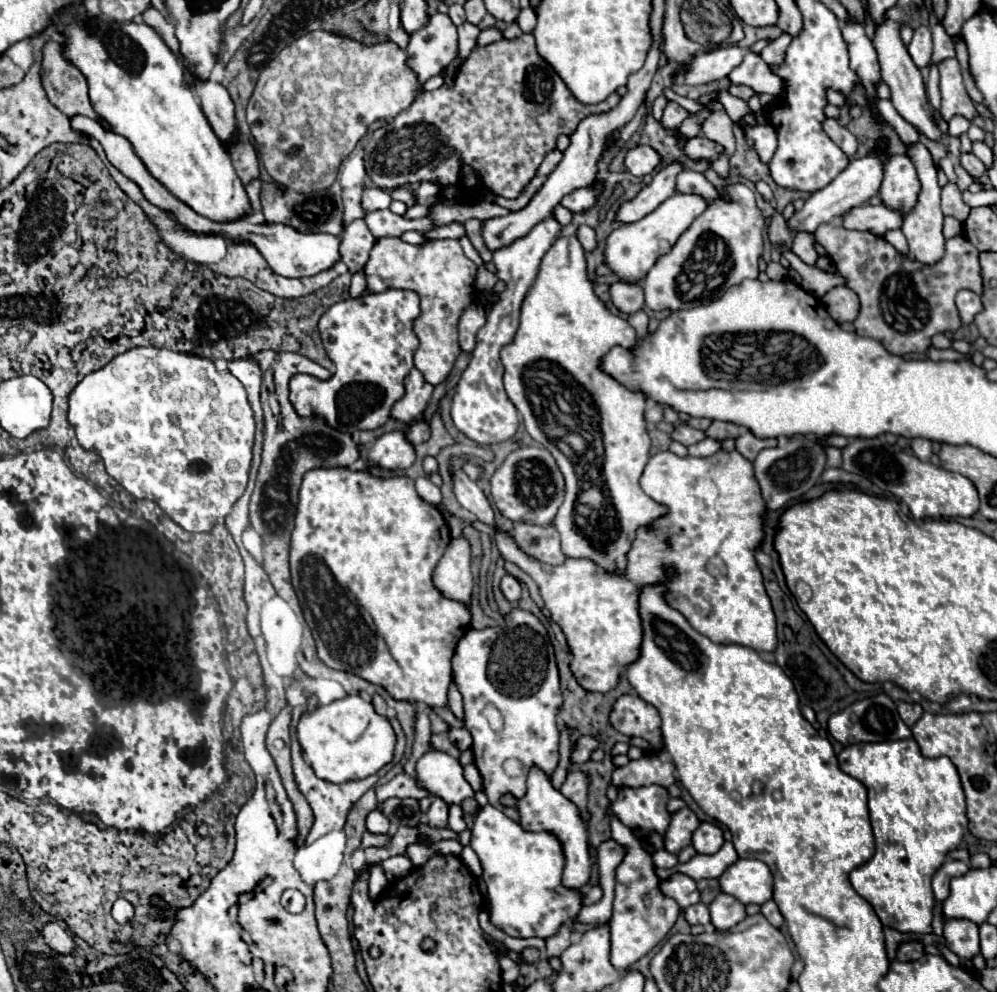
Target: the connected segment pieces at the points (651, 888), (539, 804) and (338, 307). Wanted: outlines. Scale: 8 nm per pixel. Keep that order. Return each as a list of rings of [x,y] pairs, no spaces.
[[[610,814],[612,838],[626,850],[622,862],[616,868],[616,898],[614,912],[610,918],[610,934],[612,934],[612,966],[628,970],[634,962],[638,962],[644,954],[648,954],[674,926],[680,916],[680,906],[674,898],[664,896],[660,890],[660,878],[656,876],[655,865],[648,854],[636,854],[638,838],[626,828],[620,820]]]
[[[530,768],[528,772],[528,792],[522,800],[518,800],[518,810],[520,810],[520,824],[524,830],[536,832],[536,830],[548,830],[558,836],[564,848],[566,856],[566,866],[564,866],[564,876],[562,884],[568,888],[582,888],[588,878],[590,878],[590,844],[588,844],[588,824],[582,820],[578,806],[572,800],[566,800],[560,790],[552,786],[552,780],[546,772],[540,768]]]
[[[386,290],[386,292],[378,292],[378,294],[364,294],[364,296],[358,296],[358,298],[348,298],[344,302],[338,302],[334,304],[318,322],[318,328],[320,328],[320,338],[324,342],[324,348],[326,348],[326,354],[330,356],[330,360],[334,362],[336,366],[336,374],[326,380],[326,382],[320,382],[320,380],[307,375],[307,374],[298,374],[290,380],[290,400],[296,408],[296,412],[300,416],[308,416],[308,414],[316,414],[316,416],[322,416],[326,418],[326,422],[332,426],[332,428],[338,428],[338,430],[346,430],[350,434],[358,432],[358,430],[374,430],[378,426],[382,426],[388,416],[390,416],[390,410],[394,406],[394,402],[404,394],[404,376],[414,368],[414,352],[418,350],[418,336],[414,336],[414,320],[418,318],[418,312],[420,312],[420,300],[418,300],[418,294],[414,290]]]

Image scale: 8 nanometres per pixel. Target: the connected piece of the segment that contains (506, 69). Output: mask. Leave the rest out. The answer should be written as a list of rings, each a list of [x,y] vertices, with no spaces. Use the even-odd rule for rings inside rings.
[[[522,34],[520,38],[512,40],[504,38],[484,48],[474,48],[468,60],[456,72],[454,88],[442,86],[432,92],[420,92],[410,108],[402,110],[384,128],[378,128],[364,144],[366,172],[376,186],[388,190],[424,180],[438,180],[442,186],[448,186],[458,184],[456,180],[462,160],[476,170],[482,188],[492,190],[496,196],[514,198],[520,196],[522,188],[526,188],[526,184],[534,178],[534,172],[540,168],[544,156],[556,148],[560,134],[570,136],[582,118],[608,112],[618,104],[618,100],[618,94],[610,94],[598,104],[586,106],[578,102],[564,80],[550,68],[550,64],[546,64],[546,60],[542,60],[542,56],[538,56],[534,34]]]

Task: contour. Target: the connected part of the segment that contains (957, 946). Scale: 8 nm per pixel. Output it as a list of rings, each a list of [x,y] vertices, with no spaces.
[[[946,920],[944,924],[944,940],[946,946],[958,954],[960,958],[972,958],[980,952],[980,944],[978,944],[978,924],[970,922],[970,920]]]

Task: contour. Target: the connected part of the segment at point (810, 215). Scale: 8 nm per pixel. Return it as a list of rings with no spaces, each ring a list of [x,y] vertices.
[[[880,138],[872,152],[868,152],[864,158],[852,160],[852,162],[846,166],[846,170],[838,174],[838,178],[836,178],[834,182],[830,182],[826,188],[814,192],[814,194],[806,200],[804,208],[802,208],[800,212],[794,212],[792,220],[788,222],[788,228],[814,232],[814,230],[816,230],[820,224],[824,224],[824,222],[838,226],[842,214],[846,214],[850,208],[856,208],[856,206],[868,202],[872,196],[876,196],[878,190],[880,190],[880,184],[882,184],[884,166],[886,166],[886,162],[888,162],[888,158],[890,158],[890,154],[888,154],[886,148],[888,148],[888,138]]]

